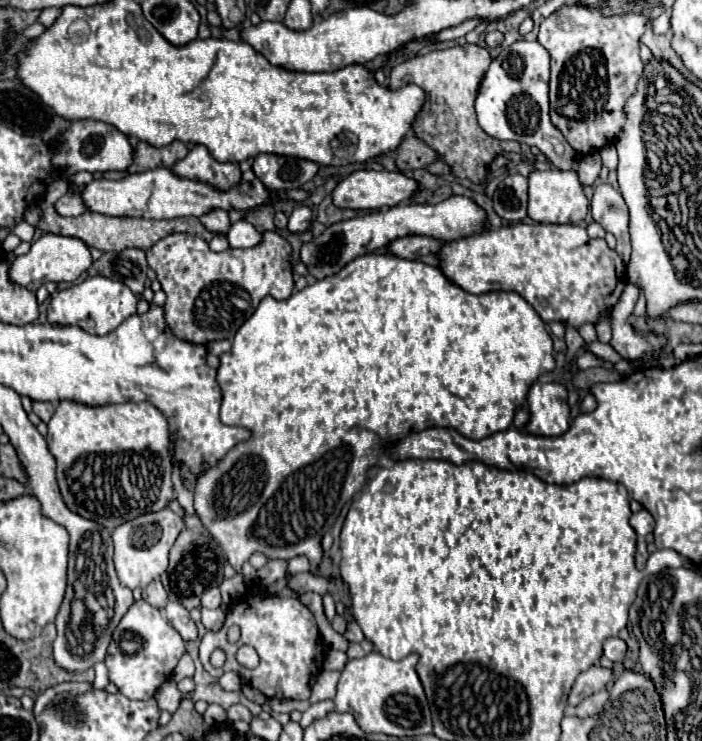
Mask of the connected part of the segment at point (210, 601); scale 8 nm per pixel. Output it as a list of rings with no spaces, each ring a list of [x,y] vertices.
[[[212,588],[212,590],[206,590],[204,596],[202,596],[202,608],[218,608],[220,606],[220,590],[218,588]]]

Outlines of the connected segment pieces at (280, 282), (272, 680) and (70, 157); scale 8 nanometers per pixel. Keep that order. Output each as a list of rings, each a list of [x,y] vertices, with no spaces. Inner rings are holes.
[[[266,232],[260,240],[260,244],[244,250],[228,248],[224,252],[212,252],[206,244],[206,240],[190,234],[170,234],[156,242],[152,248],[146,250],[148,266],[156,272],[158,282],[162,284],[162,290],[166,294],[164,302],[164,320],[168,322],[168,328],[176,334],[176,338],[192,344],[206,346],[212,340],[232,340],[238,328],[254,314],[258,308],[258,302],[264,296],[274,296],[276,300],[284,300],[294,290],[292,280],[292,246],[290,242],[278,234],[278,232]]]
[[[248,594],[244,600],[234,602],[226,614],[224,626],[218,632],[208,632],[200,642],[200,662],[208,674],[220,678],[224,672],[234,670],[244,678],[246,684],[260,690],[268,698],[278,698],[278,700],[284,698],[308,700],[312,690],[312,676],[322,664],[324,654],[326,650],[316,620],[312,612],[298,598],[260,596],[260,594]],[[232,624],[240,626],[240,640],[236,644],[228,644],[226,640],[226,632]],[[244,644],[256,648],[260,656],[260,664],[254,670],[248,670],[236,662],[236,650]],[[218,648],[226,654],[226,662],[222,668],[214,668],[210,664],[210,654]]]
[[[76,120],[70,128],[60,136],[58,150],[52,156],[52,168],[62,168],[66,176],[74,176],[76,172],[106,172],[106,170],[126,170],[132,162],[134,148],[128,138],[118,132],[114,126],[94,120]]]

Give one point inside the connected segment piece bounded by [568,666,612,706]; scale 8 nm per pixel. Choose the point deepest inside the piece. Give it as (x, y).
(595, 678)

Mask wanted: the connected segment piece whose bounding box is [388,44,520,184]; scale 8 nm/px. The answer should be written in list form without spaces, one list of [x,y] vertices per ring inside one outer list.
[[[476,44],[454,46],[446,50],[432,50],[424,56],[414,56],[392,68],[390,90],[404,88],[406,84],[416,84],[426,92],[424,106],[416,120],[412,122],[414,136],[426,142],[442,162],[450,166],[450,172],[458,178],[468,178],[474,184],[484,184],[490,162],[502,152],[520,152],[518,142],[498,140],[488,136],[476,122],[474,100],[480,82],[490,66],[490,54],[486,48]]]

